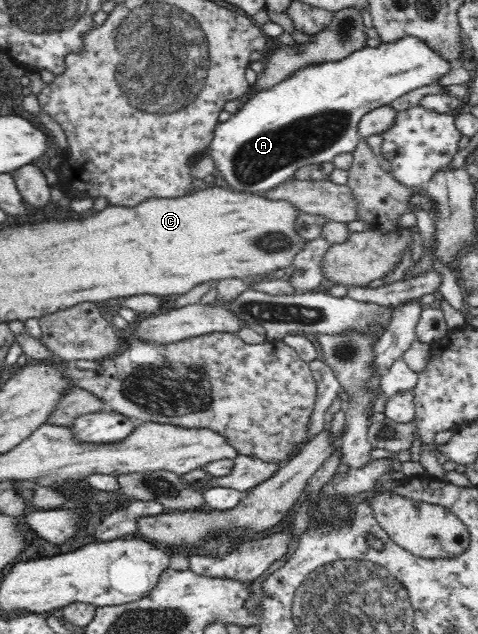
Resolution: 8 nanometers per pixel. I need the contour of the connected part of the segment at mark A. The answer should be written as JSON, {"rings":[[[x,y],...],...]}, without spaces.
{"rings":[[[416,37],[403,38],[395,43],[383,42],[378,47],[367,46],[341,61],[310,65],[295,73],[295,77],[279,83],[275,89],[253,95],[227,123],[219,123],[206,154],[215,161],[214,173],[227,181],[225,187],[253,194],[268,192],[292,179],[297,167],[324,164],[342,154],[353,153],[361,141],[359,123],[367,113],[389,106],[410,91],[433,84],[451,71],[452,66],[459,64],[449,64]]]}

